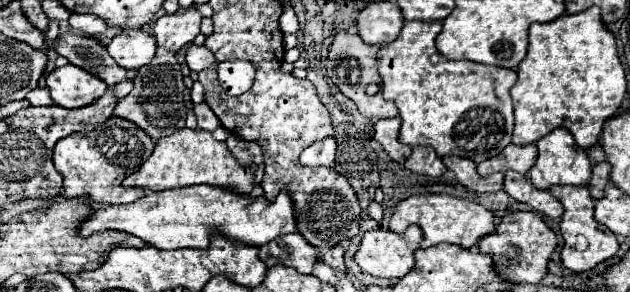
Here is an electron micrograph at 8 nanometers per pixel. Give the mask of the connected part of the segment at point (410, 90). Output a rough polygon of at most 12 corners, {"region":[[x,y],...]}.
{"region":[[441,22],[379,48],[399,140],[473,162],[511,144],[517,72],[447,60]]}

